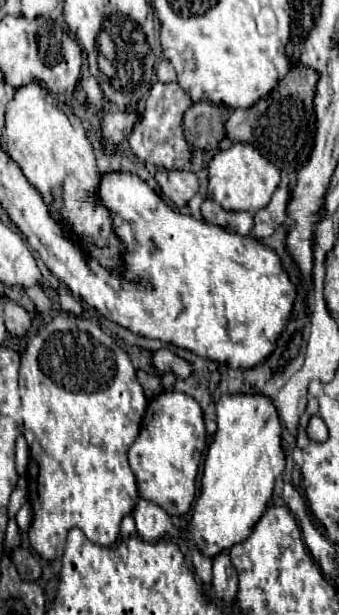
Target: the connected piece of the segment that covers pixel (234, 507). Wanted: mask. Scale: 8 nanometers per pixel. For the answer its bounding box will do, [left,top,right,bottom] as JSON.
[134,396,286,558]

